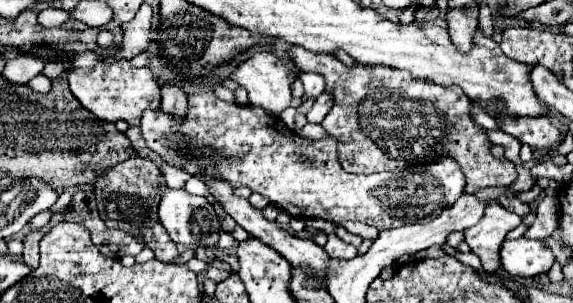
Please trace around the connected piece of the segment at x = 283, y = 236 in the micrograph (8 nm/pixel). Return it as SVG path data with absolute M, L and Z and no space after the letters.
M199 174L197 178L207 184L209 192L211 192L213 198L223 206L223 210L225 210L239 226L243 226L251 236L255 236L255 238L259 238L261 242L265 242L267 246L275 248L289 264L301 266L301 268L313 268L313 272L325 280L325 264L327 264L327 258L329 258L329 256L327 256L327 252L325 252L321 246L317 246L313 240L297 238L297 236L293 236L287 228L281 228L277 222L267 220L267 218L261 214L261 210L257 210L255 206L251 206L251 202L249 202L247 198L235 196L235 194L233 194L233 186L231 186L227 180L215 180L215 178L203 176L203 174Z

